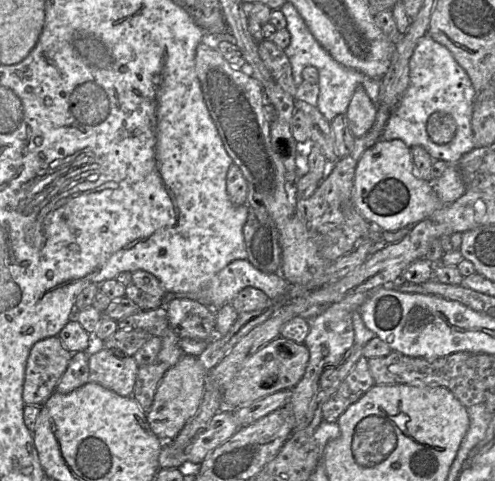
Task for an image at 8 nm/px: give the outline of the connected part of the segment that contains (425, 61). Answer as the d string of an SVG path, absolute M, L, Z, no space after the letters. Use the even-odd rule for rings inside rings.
M426 34L419 40L409 60L409 85L391 113L381 139L399 139L409 148L421 146L433 160L442 160L449 165L457 165L464 154L476 148L472 131L475 97L475 89L465 70L446 47ZM440 111L448 112L456 123L455 136L447 144L434 143L426 132L428 119Z

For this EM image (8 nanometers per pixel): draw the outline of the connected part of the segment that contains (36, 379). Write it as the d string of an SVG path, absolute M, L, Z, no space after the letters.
M58 336L37 341L31 348L23 385L25 405L42 406L56 391L56 386L66 371L72 354Z

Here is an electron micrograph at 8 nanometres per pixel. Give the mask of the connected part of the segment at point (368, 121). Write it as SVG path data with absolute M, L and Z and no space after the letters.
M360 85L354 92L348 106L346 118L351 133L355 138L365 135L373 126L377 107L371 101L364 88Z

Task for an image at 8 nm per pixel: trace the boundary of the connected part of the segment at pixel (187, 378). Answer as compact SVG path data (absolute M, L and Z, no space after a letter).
M184 354L166 371L155 392L153 404L146 417L151 430L163 442L172 441L185 424L197 413L205 390L207 371L195 356Z

